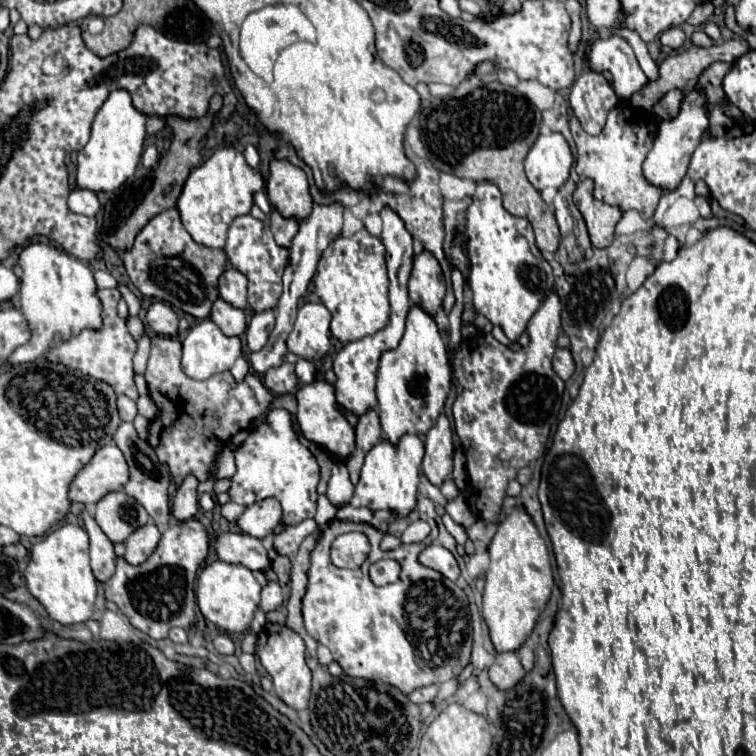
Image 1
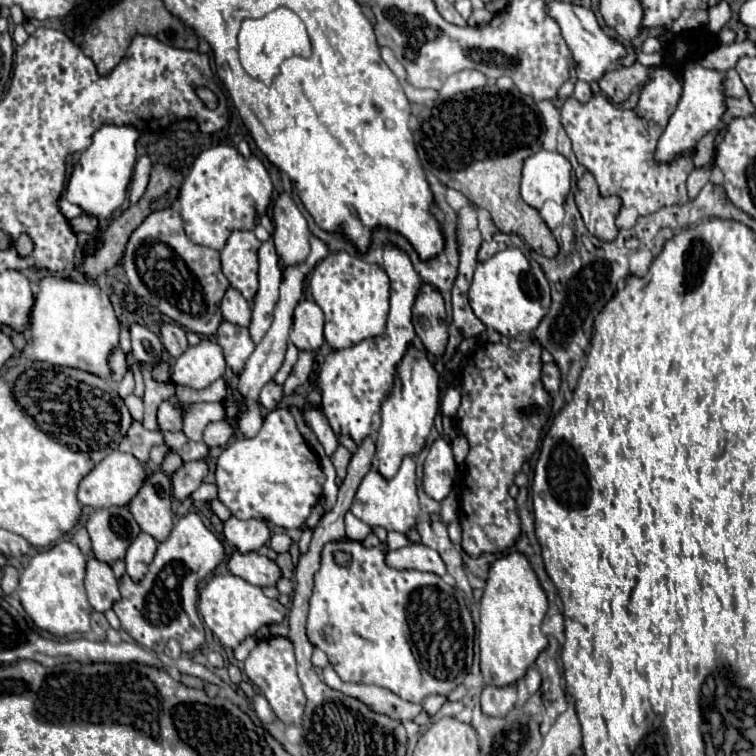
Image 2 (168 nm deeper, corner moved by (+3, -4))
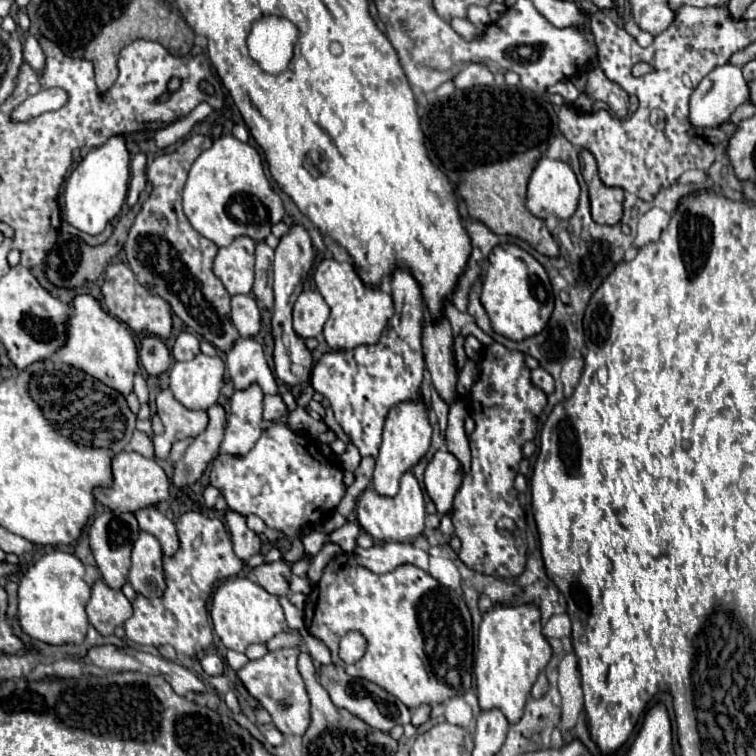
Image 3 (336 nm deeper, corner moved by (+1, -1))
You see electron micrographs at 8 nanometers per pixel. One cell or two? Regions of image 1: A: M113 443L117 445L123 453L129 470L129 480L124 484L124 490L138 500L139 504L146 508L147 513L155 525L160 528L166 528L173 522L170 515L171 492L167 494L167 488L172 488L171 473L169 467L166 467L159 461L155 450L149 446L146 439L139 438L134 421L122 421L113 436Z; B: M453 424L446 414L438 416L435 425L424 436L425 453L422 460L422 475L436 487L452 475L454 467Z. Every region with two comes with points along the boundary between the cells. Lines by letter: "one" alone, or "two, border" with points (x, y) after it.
A: one
B: one

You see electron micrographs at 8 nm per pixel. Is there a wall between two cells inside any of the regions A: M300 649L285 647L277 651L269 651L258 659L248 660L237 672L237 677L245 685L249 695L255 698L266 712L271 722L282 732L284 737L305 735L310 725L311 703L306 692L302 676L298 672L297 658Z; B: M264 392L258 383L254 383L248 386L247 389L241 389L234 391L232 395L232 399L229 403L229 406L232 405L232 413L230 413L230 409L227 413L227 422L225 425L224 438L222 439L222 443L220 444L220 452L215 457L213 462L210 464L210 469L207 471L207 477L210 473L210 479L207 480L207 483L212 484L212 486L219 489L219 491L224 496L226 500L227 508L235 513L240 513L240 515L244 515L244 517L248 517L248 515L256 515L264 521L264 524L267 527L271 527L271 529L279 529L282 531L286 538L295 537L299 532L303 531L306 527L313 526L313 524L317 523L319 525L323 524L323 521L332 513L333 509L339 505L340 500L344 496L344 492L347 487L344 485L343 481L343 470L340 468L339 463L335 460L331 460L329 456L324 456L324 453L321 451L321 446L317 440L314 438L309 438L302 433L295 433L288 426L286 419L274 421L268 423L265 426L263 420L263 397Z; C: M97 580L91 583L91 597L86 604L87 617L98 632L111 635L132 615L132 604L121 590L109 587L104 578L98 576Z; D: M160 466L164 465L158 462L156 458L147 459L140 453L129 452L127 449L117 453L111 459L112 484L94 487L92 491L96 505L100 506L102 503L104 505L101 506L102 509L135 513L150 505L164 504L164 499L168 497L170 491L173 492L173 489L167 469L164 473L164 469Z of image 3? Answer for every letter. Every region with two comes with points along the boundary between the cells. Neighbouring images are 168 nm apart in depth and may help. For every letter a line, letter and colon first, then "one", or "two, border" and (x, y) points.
A: one
B: two, border (265, 426), (255, 443), (244, 454), (219, 454)
C: one
D: one

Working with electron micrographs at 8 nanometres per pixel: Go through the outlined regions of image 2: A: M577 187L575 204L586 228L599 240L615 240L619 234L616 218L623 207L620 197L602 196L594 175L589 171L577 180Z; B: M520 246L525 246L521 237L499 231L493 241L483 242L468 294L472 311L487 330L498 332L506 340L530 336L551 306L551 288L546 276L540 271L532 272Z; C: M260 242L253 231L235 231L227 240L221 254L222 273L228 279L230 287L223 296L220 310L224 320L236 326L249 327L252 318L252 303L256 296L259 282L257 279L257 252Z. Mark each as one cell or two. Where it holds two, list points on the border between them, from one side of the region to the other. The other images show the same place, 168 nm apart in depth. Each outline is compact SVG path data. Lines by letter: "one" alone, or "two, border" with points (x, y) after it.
A: one
B: one
C: two, border (230, 287), (234, 287), (251, 304)

